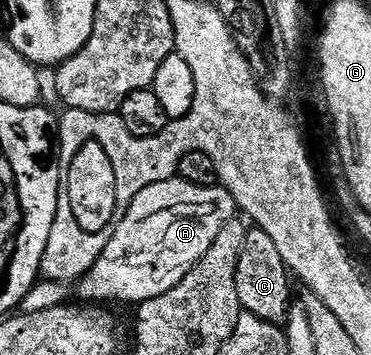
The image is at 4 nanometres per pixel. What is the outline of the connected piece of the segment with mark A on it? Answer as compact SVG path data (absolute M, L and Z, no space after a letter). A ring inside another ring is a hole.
M174 178L139 190L129 209L109 232L107 246L103 246L95 266L76 281L77 296L81 299L78 301L118 300L136 306L167 294L167 290L175 290L203 254L211 250L211 242L219 238L219 230L238 212L233 195L220 186L204 188Z

